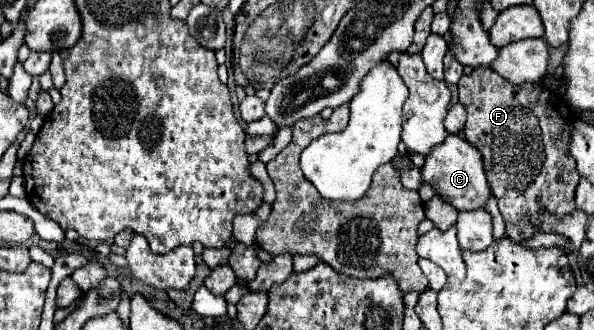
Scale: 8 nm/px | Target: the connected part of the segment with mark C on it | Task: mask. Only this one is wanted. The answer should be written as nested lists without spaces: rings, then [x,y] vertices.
[[[447,134],[445,140],[431,150],[431,154],[425,158],[425,164],[421,166],[421,176],[423,182],[433,186],[437,196],[441,196],[447,204],[451,204],[457,210],[477,210],[485,206],[487,198],[491,196],[483,172],[481,154],[473,144],[469,144],[457,134]]]

